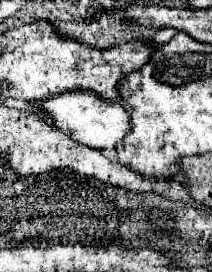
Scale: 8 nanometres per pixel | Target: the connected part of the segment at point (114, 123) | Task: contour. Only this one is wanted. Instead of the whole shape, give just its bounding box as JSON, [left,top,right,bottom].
[39,92,129,150]

